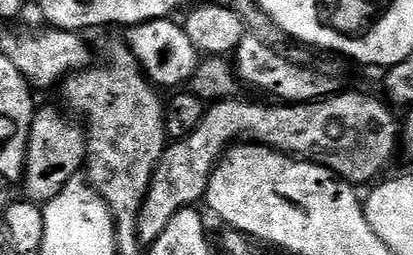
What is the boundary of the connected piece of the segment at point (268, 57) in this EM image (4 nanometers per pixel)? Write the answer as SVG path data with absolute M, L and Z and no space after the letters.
M246 33L234 52L234 70L237 80L264 95L269 95L269 100L279 101L284 105L294 103L314 103L337 94L341 90L340 83L332 75L323 75L312 67L299 67L288 59L283 59L276 52L275 46L258 41L251 33Z

